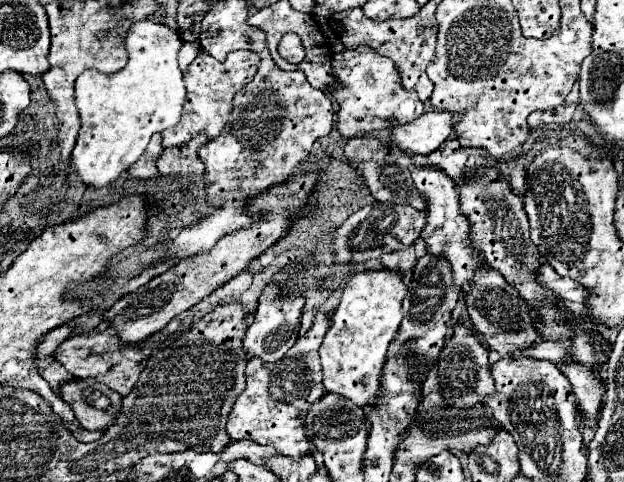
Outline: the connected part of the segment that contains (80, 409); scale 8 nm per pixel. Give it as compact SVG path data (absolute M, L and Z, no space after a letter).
M91 378L63 384L61 398L73 408L81 426L91 432L105 432L105 428L111 426L111 420L119 416L121 408L121 396Z

